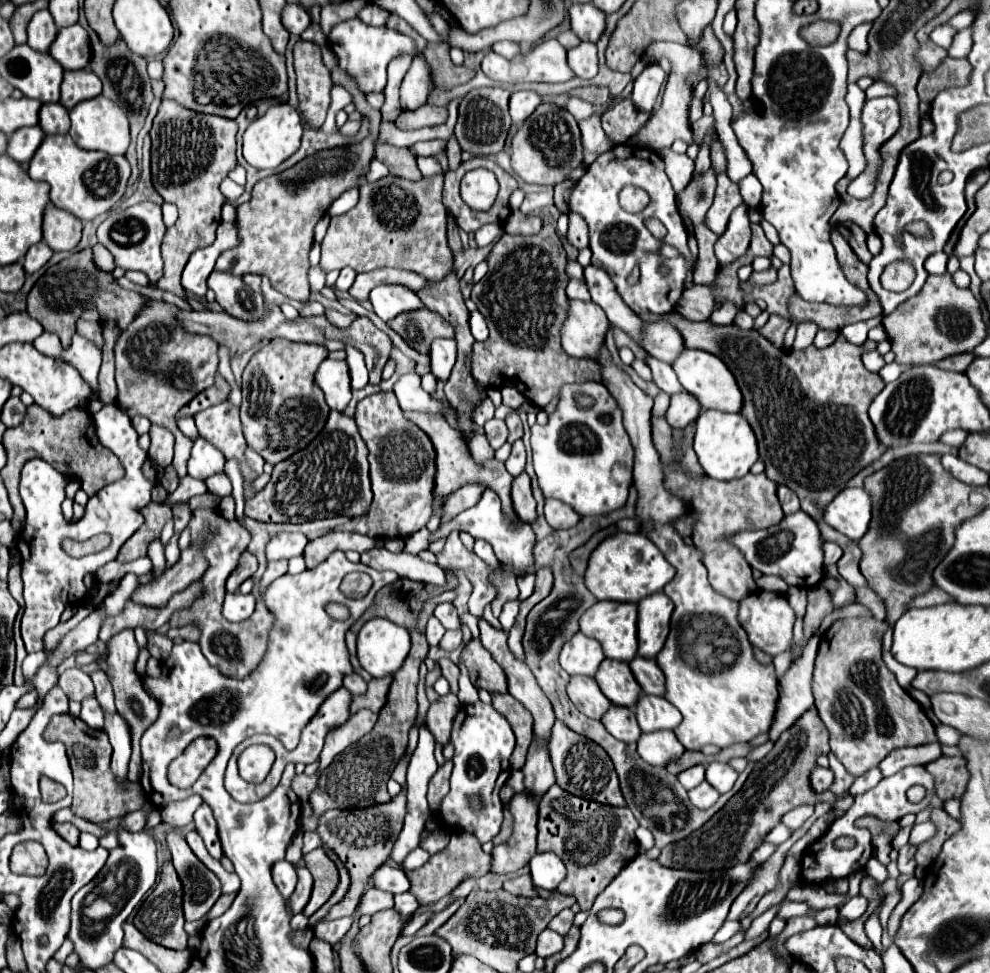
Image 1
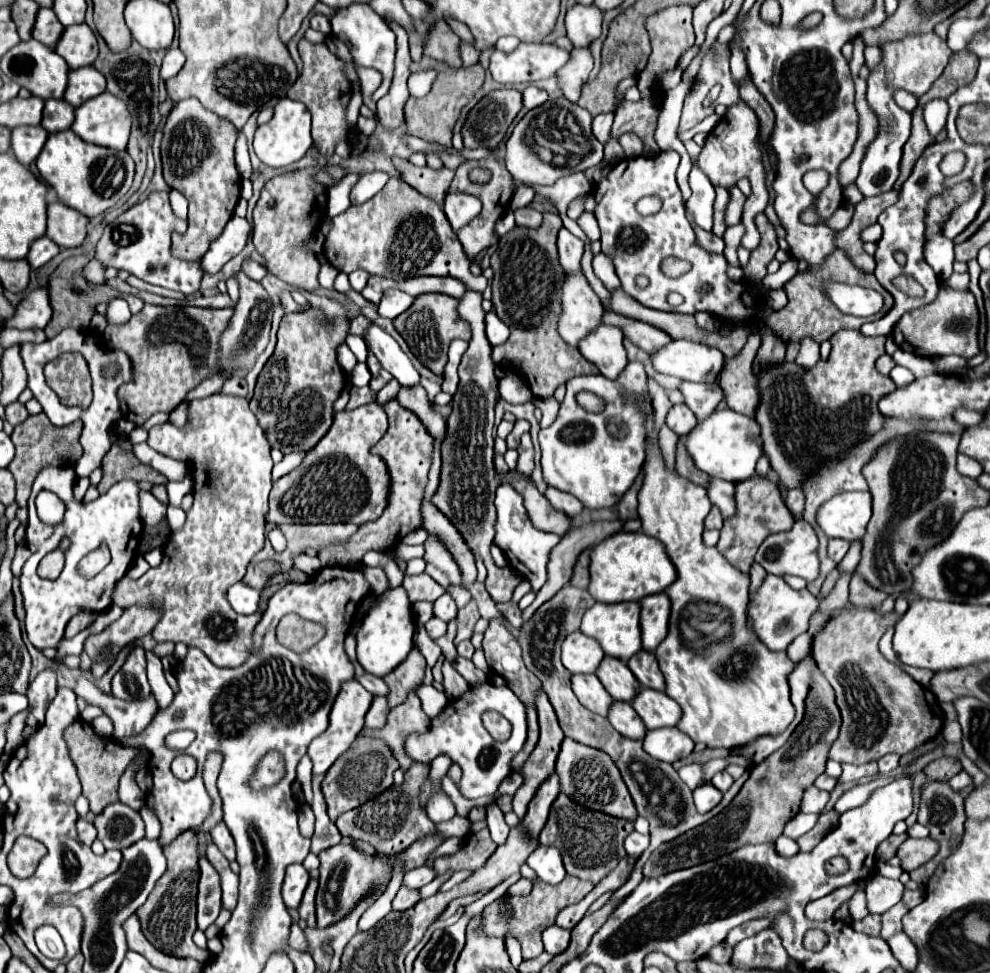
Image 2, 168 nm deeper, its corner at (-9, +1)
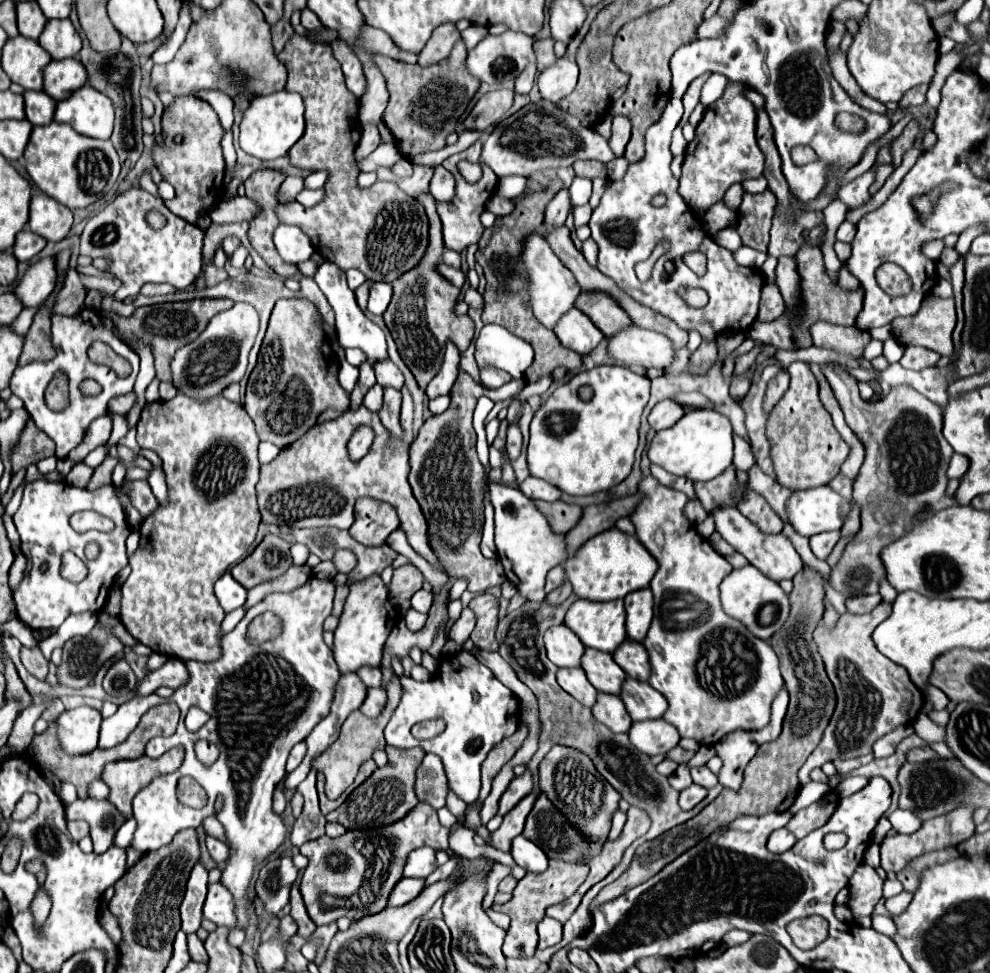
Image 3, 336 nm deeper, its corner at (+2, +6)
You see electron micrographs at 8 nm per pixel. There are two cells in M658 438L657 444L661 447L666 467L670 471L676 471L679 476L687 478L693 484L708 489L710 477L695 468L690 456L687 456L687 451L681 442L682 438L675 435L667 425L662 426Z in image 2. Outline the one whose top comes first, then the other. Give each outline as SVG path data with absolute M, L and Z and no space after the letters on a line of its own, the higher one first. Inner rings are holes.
M663 425L658 434L658 442L660 445L666 467L670 471L676 471L676 446L681 442L682 438Z
M682 442L676 446L676 473L679 473L679 476L683 476L683 478L687 478L693 484L708 489L710 477L695 468L690 456L687 456L687 451L685 451Z

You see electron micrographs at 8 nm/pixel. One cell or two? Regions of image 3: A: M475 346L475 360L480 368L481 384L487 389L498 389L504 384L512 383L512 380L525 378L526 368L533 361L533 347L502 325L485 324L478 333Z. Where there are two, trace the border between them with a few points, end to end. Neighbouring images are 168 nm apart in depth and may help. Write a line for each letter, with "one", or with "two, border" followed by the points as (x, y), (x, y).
A: two, border (480, 370), (488, 366), (501, 368), (513, 379)

